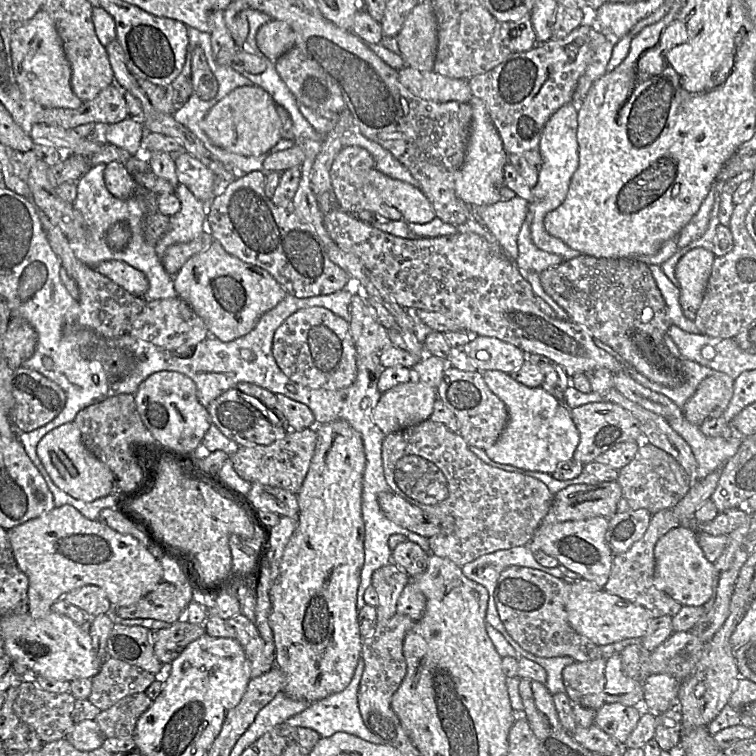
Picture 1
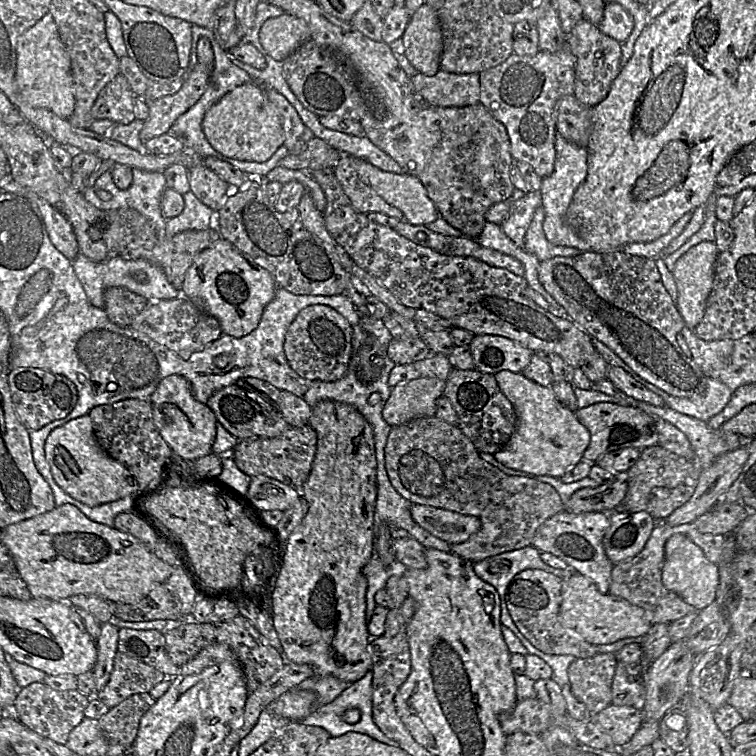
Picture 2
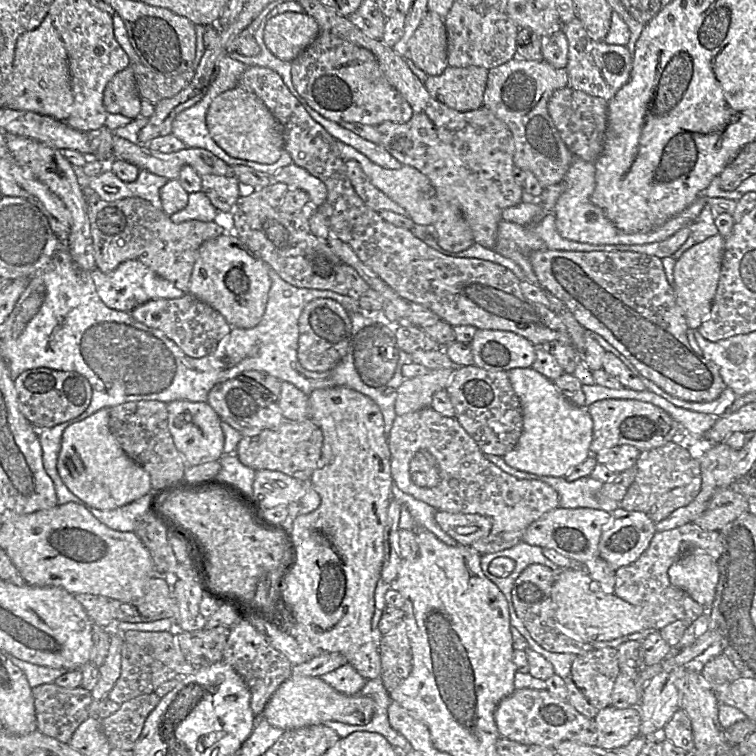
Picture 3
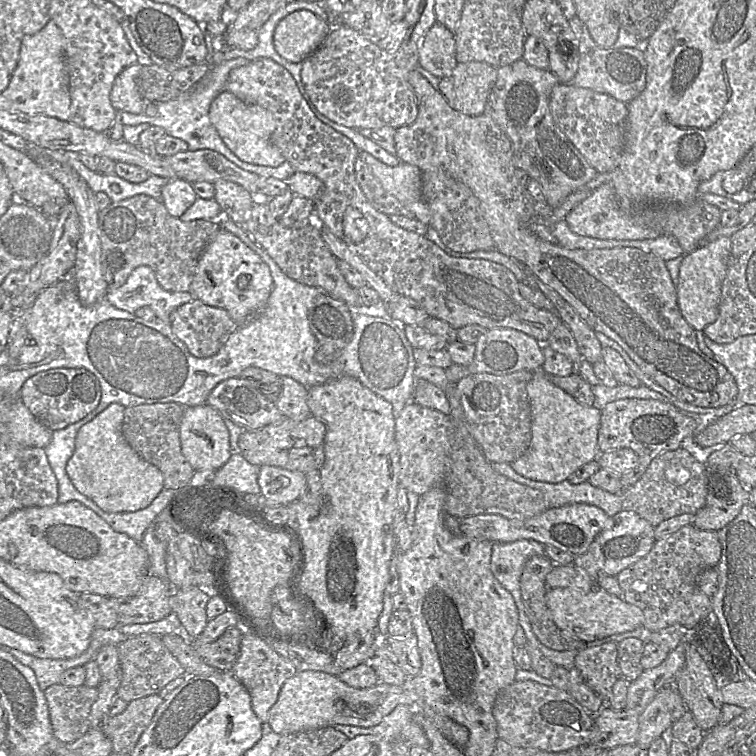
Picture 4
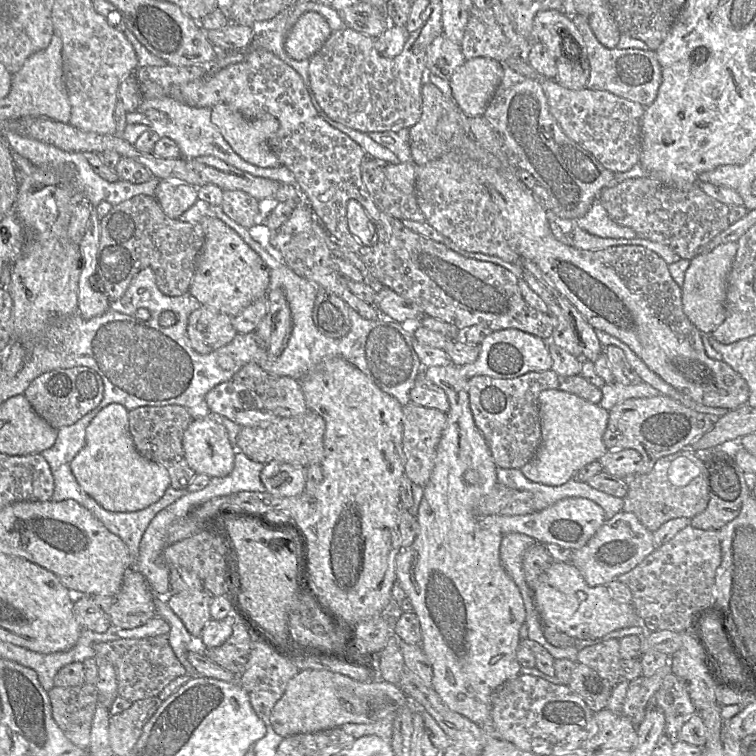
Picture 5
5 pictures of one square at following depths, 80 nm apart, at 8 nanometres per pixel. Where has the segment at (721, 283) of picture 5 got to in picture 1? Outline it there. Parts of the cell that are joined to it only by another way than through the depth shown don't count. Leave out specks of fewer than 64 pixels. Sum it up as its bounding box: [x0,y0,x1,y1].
[675,247,716,320]

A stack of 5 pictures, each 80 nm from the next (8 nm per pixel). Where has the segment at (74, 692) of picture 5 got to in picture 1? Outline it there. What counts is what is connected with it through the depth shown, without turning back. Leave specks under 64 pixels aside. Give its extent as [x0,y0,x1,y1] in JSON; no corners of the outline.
[13,681,75,743]

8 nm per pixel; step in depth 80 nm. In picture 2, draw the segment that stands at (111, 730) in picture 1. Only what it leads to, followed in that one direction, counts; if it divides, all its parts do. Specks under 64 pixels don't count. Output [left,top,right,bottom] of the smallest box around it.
[98,693,154,745]

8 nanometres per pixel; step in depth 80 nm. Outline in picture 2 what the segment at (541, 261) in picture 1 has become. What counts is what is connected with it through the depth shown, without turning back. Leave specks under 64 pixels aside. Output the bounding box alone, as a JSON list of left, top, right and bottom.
[522,207,583,262]

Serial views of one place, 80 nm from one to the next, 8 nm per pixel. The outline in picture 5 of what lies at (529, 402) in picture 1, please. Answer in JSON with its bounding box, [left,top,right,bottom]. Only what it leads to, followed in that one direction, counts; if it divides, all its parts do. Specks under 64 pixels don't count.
[519,389,609,486]

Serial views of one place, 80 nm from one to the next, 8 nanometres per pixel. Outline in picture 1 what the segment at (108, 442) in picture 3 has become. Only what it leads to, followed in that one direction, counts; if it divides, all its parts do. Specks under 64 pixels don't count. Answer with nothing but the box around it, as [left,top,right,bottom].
[36,422,115,502]

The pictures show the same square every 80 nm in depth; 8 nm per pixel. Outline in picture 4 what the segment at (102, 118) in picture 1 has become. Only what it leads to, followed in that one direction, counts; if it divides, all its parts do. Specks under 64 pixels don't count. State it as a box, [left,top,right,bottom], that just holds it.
[110,63,144,114]

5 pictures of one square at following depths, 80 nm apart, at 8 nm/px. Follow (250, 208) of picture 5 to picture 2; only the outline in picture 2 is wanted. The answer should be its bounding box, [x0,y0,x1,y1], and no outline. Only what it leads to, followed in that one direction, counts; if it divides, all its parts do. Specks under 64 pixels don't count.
[188,165,229,211]

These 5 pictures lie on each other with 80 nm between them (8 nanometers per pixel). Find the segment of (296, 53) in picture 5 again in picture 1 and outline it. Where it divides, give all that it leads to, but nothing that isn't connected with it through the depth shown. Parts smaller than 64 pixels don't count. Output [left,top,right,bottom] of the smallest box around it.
[256,20,295,62]

